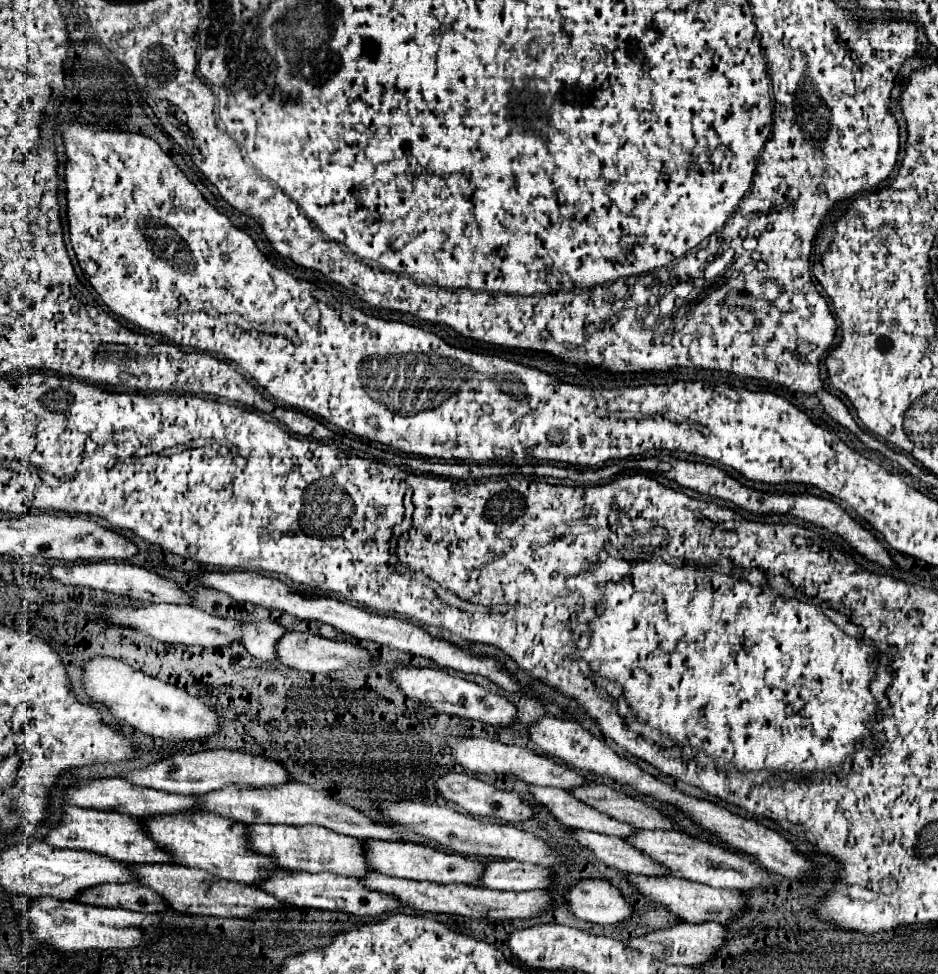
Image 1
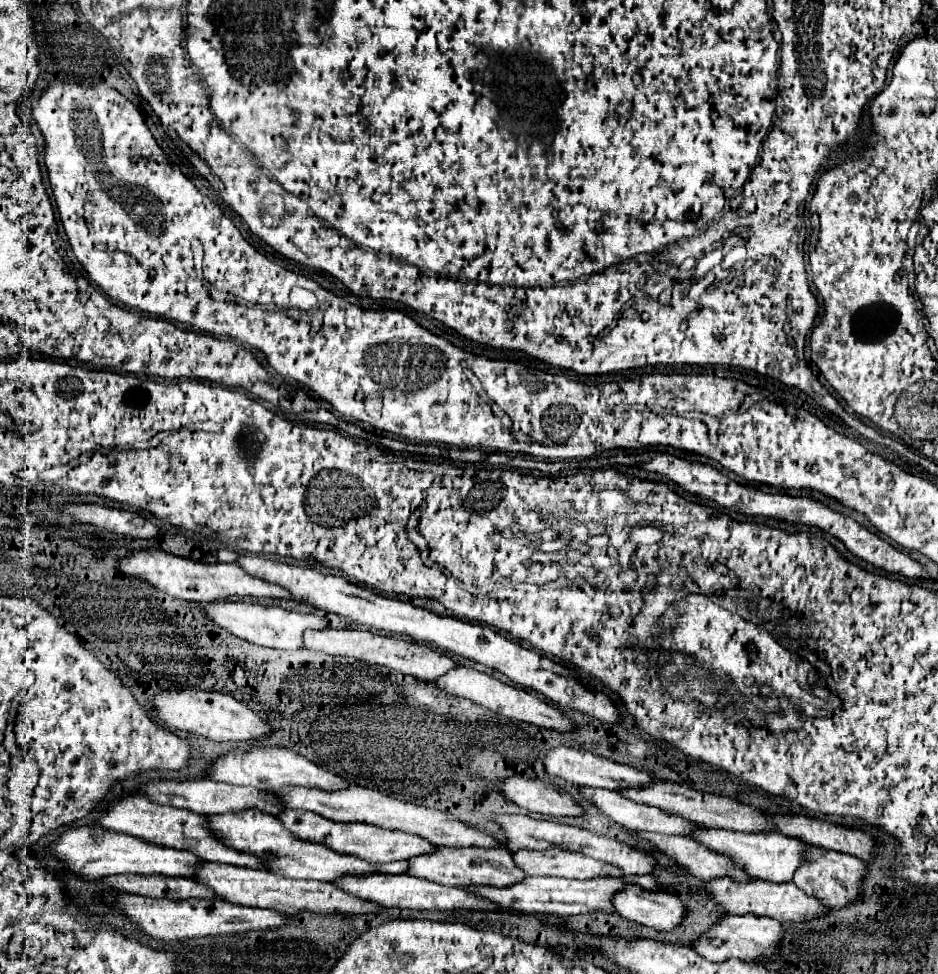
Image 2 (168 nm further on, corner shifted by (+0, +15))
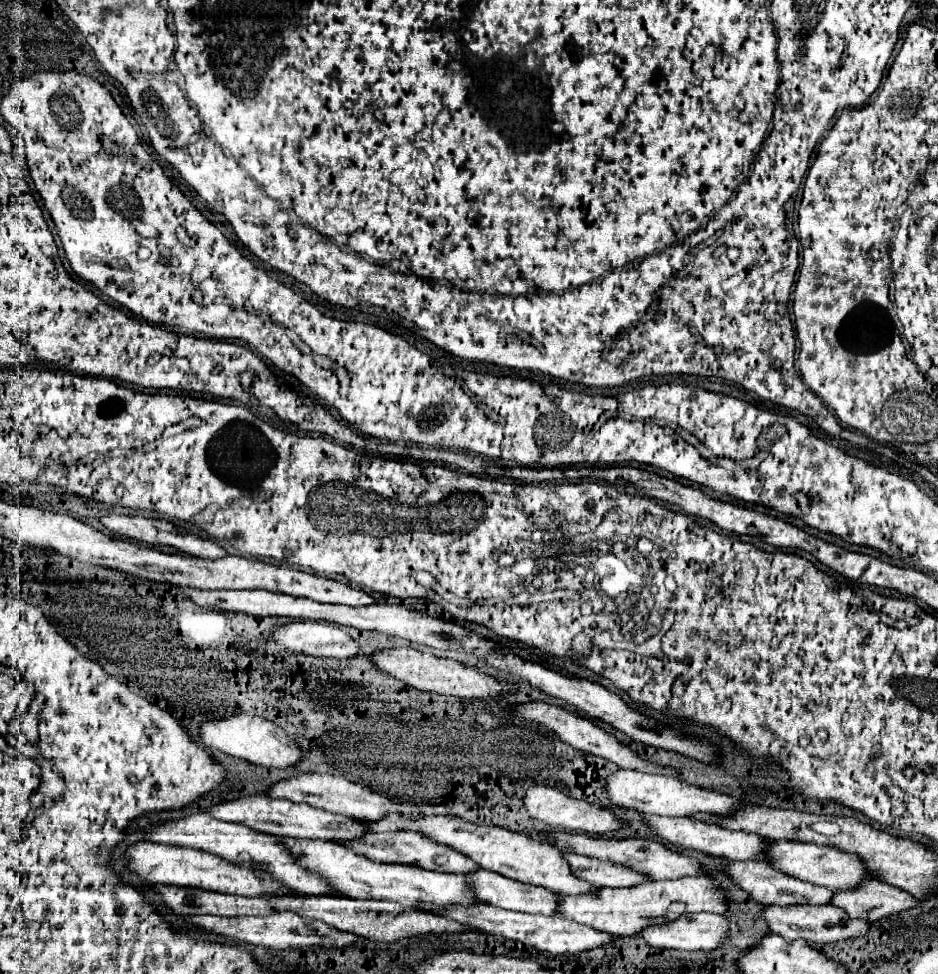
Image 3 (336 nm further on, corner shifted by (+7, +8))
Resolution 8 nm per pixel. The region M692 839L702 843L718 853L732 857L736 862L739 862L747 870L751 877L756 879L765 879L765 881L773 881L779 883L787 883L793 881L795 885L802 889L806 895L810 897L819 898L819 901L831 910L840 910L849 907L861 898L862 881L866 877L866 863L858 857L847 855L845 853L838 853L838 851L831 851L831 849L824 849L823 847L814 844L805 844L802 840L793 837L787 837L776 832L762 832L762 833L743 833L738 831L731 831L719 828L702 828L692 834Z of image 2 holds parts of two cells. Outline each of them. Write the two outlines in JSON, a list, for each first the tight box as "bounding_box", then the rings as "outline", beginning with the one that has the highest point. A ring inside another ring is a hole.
[{"bounding_box":[692,828,808,883],"outline":[[[702,828],[692,834],[692,839],[718,853],[732,857],[747,870],[751,877],[779,883],[787,883],[794,878],[795,871],[803,865],[808,845],[802,840],[787,837],[776,832],[743,833],[719,828]]]},{"bounding_box":[791,844,866,910],"outline":[[[809,844],[803,865],[795,871],[791,881],[806,895],[819,898],[831,910],[840,910],[849,907],[863,895],[860,889],[866,877],[866,863],[858,857]]]}]

